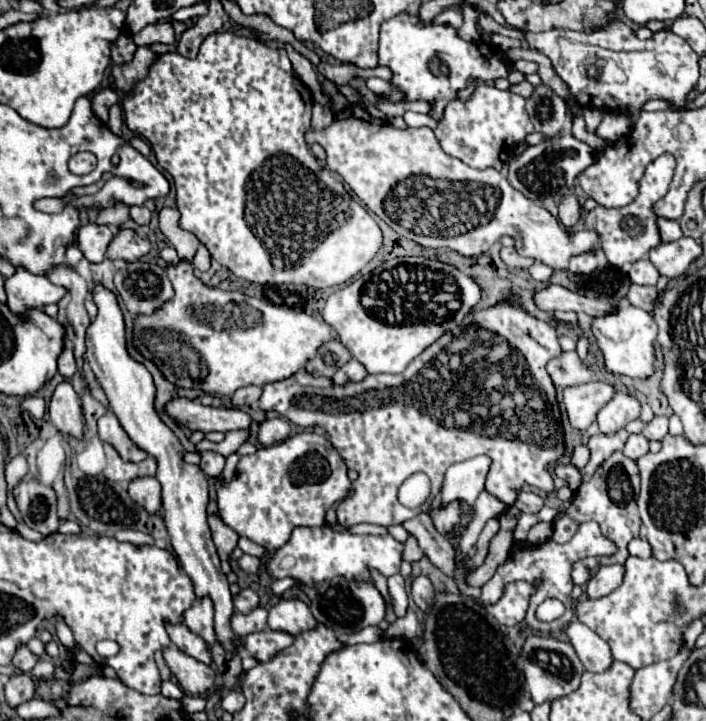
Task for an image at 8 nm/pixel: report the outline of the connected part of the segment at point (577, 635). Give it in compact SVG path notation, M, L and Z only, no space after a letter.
M574 620L566 628L566 634L588 672L604 672L610 668L610 664L614 662L610 646L594 630Z

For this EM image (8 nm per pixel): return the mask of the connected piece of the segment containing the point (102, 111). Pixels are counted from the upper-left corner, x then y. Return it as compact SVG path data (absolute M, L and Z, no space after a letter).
M106 88L106 90L100 90L100 92L96 92L96 94L92 96L92 110L94 110L94 114L96 114L102 122L108 122L108 108L110 108L112 104L116 104L116 102L118 102L116 92L110 90L110 88Z

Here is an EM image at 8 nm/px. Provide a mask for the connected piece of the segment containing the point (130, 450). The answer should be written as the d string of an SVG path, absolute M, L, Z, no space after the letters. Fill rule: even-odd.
M108 412L98 420L98 438L102 442L108 442L116 448L116 452L120 454L122 460L126 462L142 462L146 458L146 452L142 452L140 448L134 448L134 444L130 444L130 438L126 436L124 428L118 424L118 418Z

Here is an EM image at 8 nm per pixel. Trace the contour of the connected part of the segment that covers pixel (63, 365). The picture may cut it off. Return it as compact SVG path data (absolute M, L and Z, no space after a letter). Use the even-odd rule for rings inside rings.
M68 344L68 346L64 348L64 352L62 352L62 356L60 356L60 360L58 360L58 372L60 372L66 380L72 378L72 376L78 372L76 360L74 360L74 354L72 354L72 344Z

